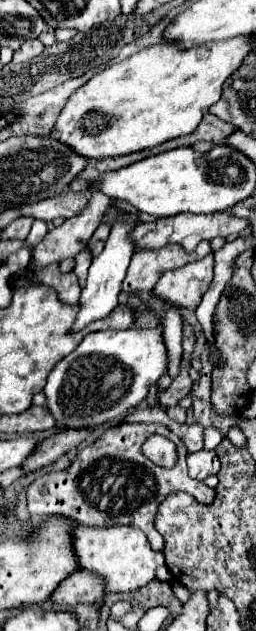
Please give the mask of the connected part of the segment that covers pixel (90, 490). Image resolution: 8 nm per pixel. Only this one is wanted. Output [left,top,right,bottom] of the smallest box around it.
[28,423,215,551]

